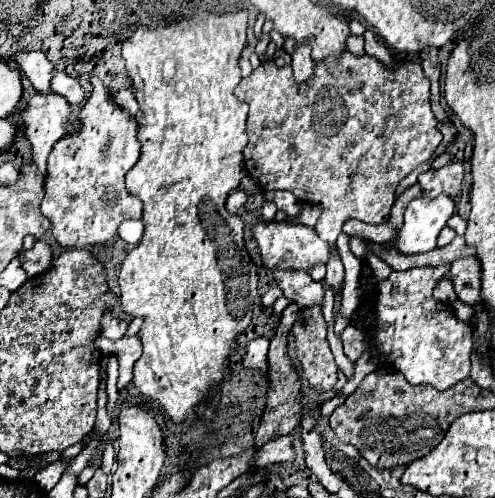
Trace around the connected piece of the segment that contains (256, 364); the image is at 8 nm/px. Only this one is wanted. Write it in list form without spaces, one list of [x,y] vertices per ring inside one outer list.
[[[256,338],[252,342],[248,342],[248,350],[244,356],[244,366],[252,368],[254,372],[266,372],[268,364],[266,364],[266,352],[268,352],[268,338]]]

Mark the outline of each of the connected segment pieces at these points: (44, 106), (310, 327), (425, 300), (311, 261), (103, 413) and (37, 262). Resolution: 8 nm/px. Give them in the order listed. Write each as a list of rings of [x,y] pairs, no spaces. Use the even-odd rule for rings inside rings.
[[[34,94],[22,112],[26,136],[34,148],[34,164],[42,174],[46,172],[48,152],[62,136],[66,136],[62,124],[70,120],[70,114],[72,106],[58,94]]]
[[[310,306],[310,308],[302,308],[298,312],[298,320],[294,322],[290,334],[294,336],[294,346],[296,346],[296,358],[300,364],[300,376],[310,384],[312,390],[316,392],[328,392],[334,388],[336,384],[336,364],[334,364],[334,356],[330,352],[328,340],[326,340],[326,320],[322,316],[322,308]]]
[[[422,266],[410,268],[404,272],[392,270],[386,280],[378,282],[378,294],[372,296],[376,304],[376,324],[374,324],[374,346],[378,352],[380,366],[404,374],[408,384],[432,384],[436,390],[446,390],[452,384],[464,380],[470,372],[470,352],[472,352],[472,326],[454,316],[452,308],[444,302],[438,302],[432,296],[434,286],[444,278],[448,266]]]
[[[256,222],[252,228],[254,240],[258,242],[262,260],[268,268],[296,268],[310,270],[316,262],[328,262],[328,244],[320,240],[314,228],[290,222]]]
[[[102,380],[98,390],[98,400],[97,400],[97,421],[95,424],[96,432],[100,436],[107,433],[109,430],[112,419],[110,418],[107,409],[107,392],[106,392],[107,380]]]
[[[38,240],[32,250],[24,252],[22,268],[28,276],[36,276],[40,272],[46,272],[50,266],[52,266],[52,250],[42,240]]]

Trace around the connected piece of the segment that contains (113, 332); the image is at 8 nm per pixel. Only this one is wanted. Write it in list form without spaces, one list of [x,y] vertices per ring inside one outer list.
[[[113,312],[104,314],[101,320],[101,335],[118,340],[124,336],[128,328],[128,318],[116,316]]]

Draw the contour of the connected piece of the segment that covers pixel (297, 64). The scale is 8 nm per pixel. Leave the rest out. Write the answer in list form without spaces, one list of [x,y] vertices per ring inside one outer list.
[[[296,48],[296,52],[292,54],[292,70],[294,70],[294,80],[298,84],[308,82],[314,76],[314,64],[310,58],[308,48]]]

